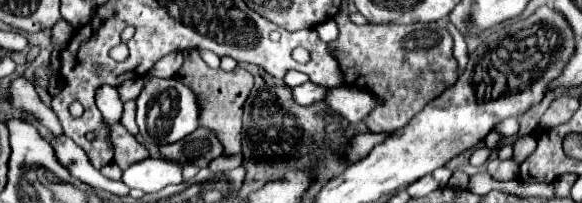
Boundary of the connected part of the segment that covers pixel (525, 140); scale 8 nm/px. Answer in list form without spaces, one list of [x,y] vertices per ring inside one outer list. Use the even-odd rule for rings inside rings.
[[[531,134],[531,136],[521,136],[521,138],[517,138],[515,142],[513,142],[513,160],[517,162],[517,164],[521,164],[533,150],[535,150],[535,146],[537,146],[537,138],[535,138],[535,134]]]

